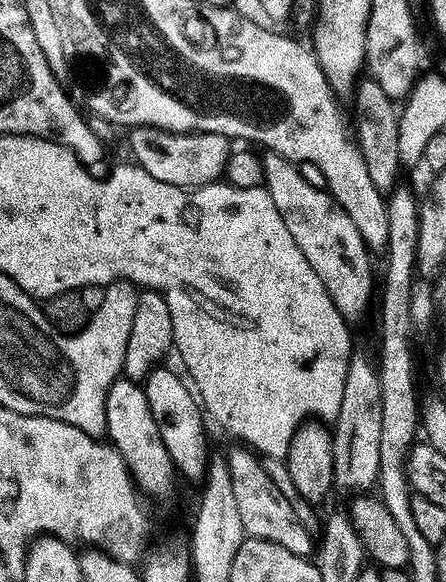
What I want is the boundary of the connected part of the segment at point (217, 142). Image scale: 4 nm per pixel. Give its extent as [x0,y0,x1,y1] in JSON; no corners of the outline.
[132,126,234,190]

